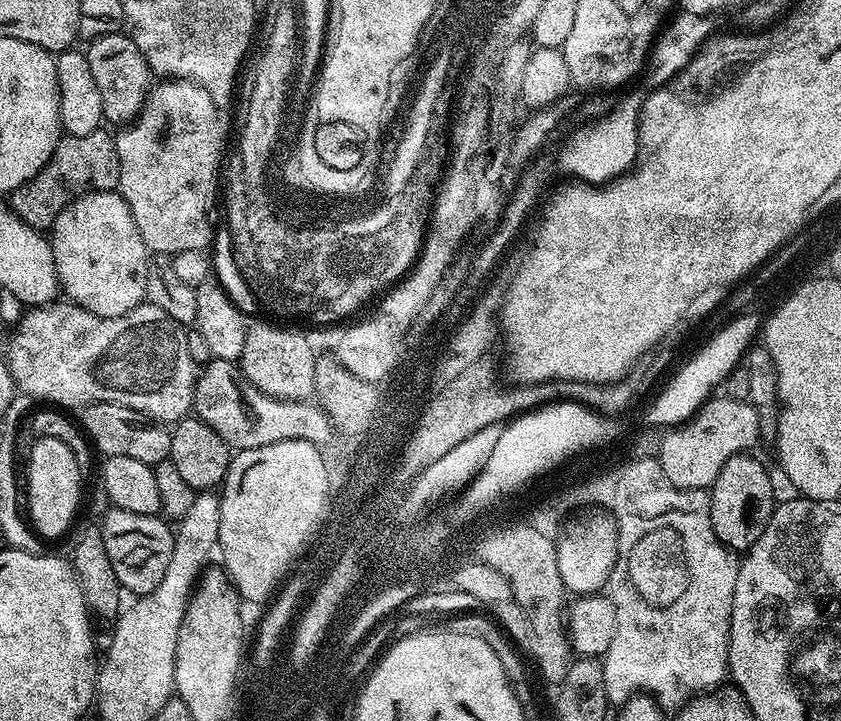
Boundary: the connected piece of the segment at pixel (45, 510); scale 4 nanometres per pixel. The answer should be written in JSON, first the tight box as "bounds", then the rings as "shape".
{"bounds":[28,436,82,541],"shape":[[[41,436],[39,438],[33,439],[32,449],[28,452],[28,516],[32,519],[30,521],[31,527],[34,529],[35,535],[43,538],[45,541],[56,540],[68,527],[72,524],[72,519],[76,516],[76,511],[81,511],[82,500],[80,504],[80,480],[82,480],[82,474],[78,470],[78,461],[74,459],[74,453],[70,451],[70,446],[66,446],[66,442],[58,442],[58,438],[46,438]]]}

